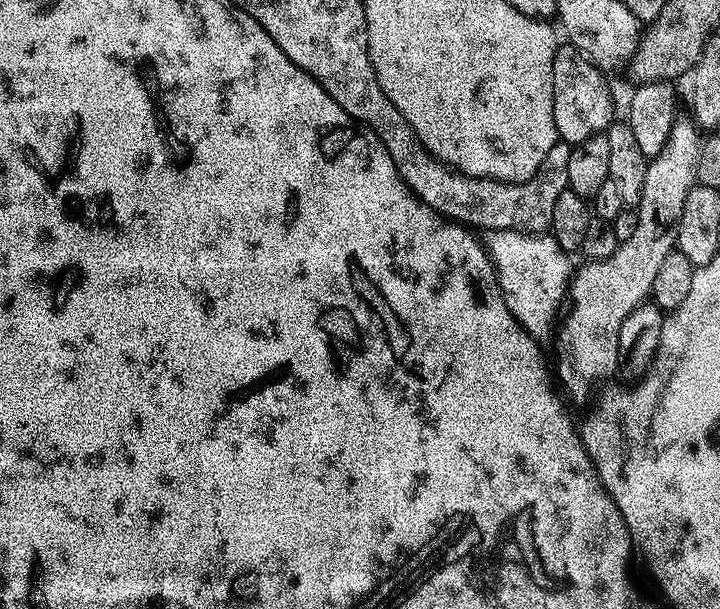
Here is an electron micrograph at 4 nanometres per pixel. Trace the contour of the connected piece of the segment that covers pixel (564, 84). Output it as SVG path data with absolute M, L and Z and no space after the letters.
M564 42L554 54L554 126L557 137L573 146L586 142L586 138L607 133L614 123L612 117L612 92L608 89L609 77L596 68L573 44Z

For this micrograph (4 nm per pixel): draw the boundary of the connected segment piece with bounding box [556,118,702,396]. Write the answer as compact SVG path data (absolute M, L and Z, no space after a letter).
M677 119L666 146L648 161L646 186L642 188L638 205L638 227L633 236L619 241L614 254L605 260L589 259L581 268L575 269L566 289L567 303L572 305L556 336L556 348L560 351L560 380L566 391L584 396L592 384L617 375L620 366L618 330L622 330L622 322L630 318L632 311L651 297L654 278L662 261L676 248L682 206L686 206L686 194L697 185L701 143L701 129L691 119Z

